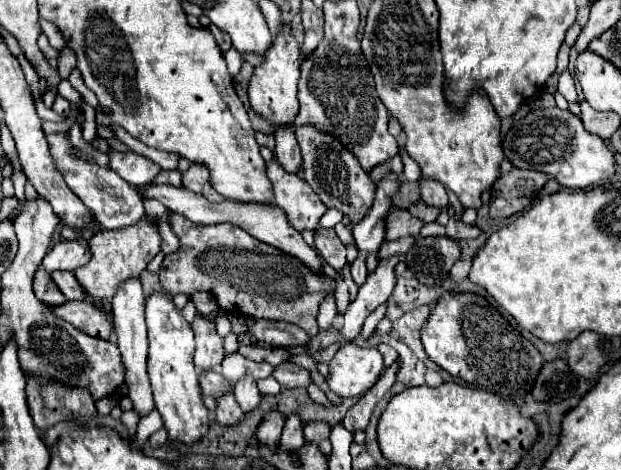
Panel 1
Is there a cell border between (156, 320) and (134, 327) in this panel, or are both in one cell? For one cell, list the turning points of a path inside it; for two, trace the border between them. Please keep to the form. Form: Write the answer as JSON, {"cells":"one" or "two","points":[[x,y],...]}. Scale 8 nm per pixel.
{"cells":"two","points":[[146,297],[145,316],[146,327],[148,332],[148,356],[146,369],[150,380],[150,385],[152,388],[154,405]]}

